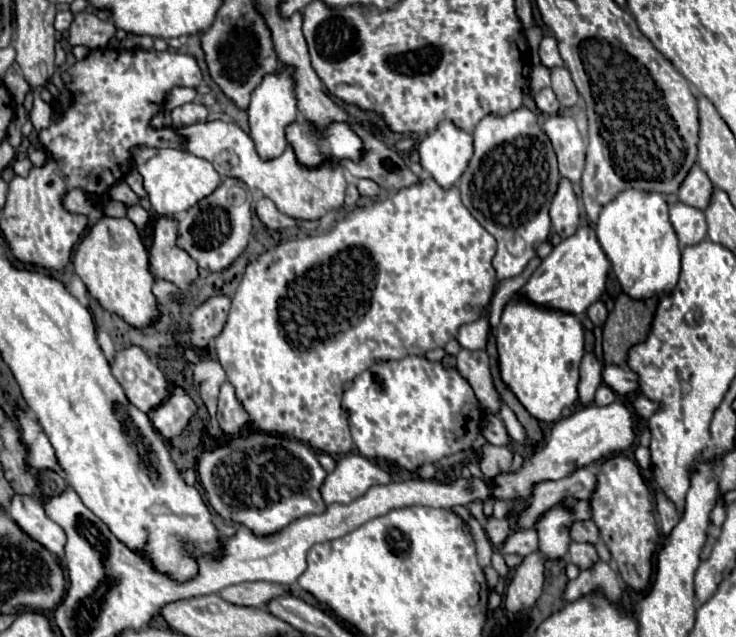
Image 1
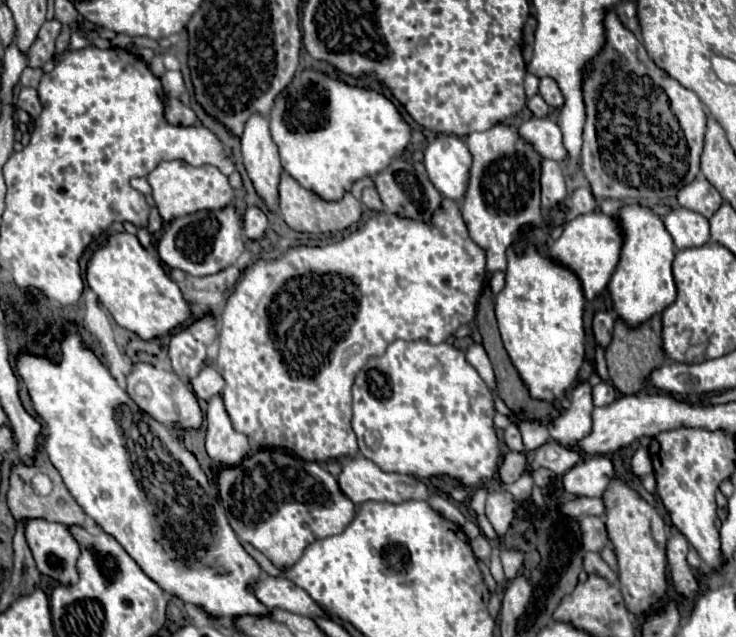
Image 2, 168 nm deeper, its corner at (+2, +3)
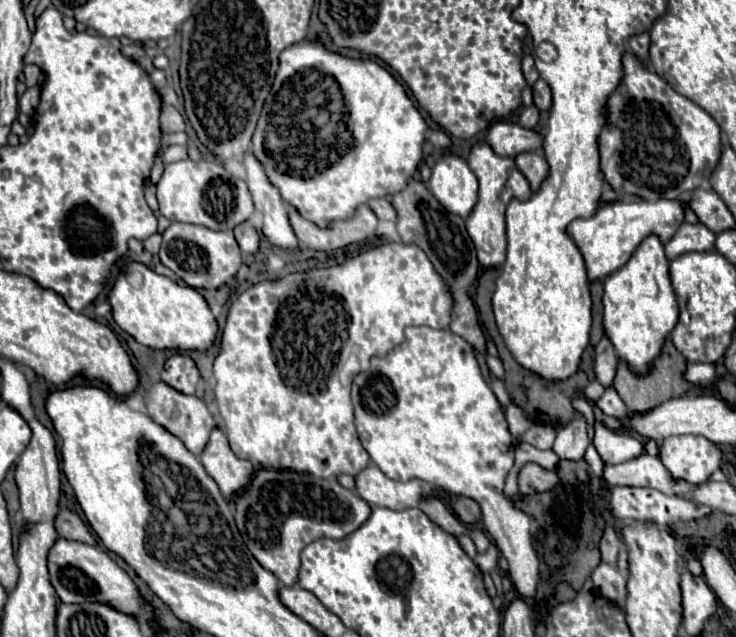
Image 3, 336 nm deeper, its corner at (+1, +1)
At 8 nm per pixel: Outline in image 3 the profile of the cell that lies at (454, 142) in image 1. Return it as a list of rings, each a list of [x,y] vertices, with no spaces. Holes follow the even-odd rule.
[[[449,152],[433,166],[429,188],[447,212],[461,218],[467,218],[477,202],[477,176],[463,158]]]

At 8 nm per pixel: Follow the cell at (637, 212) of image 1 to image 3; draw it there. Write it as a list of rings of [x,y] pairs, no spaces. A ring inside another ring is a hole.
[[[657,236],[645,238],[631,260],[605,278],[603,292],[603,328],[631,372],[645,376],[653,368],[653,360],[661,354],[665,338],[679,322],[679,306],[669,280],[669,260]]]

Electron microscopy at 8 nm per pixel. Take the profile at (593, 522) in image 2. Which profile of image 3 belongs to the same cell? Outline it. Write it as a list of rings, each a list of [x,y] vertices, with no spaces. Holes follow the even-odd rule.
[[[605,528],[605,534],[601,538],[601,558],[603,558],[603,562],[615,566],[617,564],[619,546],[621,546],[621,542],[619,542],[615,530],[613,528]]]

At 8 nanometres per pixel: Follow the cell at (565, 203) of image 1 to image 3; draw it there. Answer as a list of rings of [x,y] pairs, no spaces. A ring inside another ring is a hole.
[[[533,152],[517,154],[515,156],[515,166],[527,178],[533,192],[539,190],[539,184],[547,178],[547,162],[543,160],[541,154],[533,154]]]

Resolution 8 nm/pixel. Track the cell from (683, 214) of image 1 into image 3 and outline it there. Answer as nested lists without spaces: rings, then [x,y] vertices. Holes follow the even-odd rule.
[[[681,224],[675,236],[665,244],[667,260],[687,252],[709,252],[715,244],[715,234],[703,224]]]

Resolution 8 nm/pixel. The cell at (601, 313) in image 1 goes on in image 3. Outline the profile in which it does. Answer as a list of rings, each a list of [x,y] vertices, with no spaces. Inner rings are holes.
[[[603,336],[603,340],[595,346],[595,378],[599,384],[603,384],[605,388],[613,386],[613,378],[617,374],[617,356],[615,350],[611,348],[611,342],[607,340],[607,336]]]

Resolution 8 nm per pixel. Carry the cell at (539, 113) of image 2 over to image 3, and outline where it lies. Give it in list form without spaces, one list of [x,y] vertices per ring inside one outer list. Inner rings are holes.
[[[535,106],[523,108],[523,112],[521,112],[521,116],[519,116],[519,124],[521,124],[523,128],[535,128],[537,120],[539,120],[539,110],[537,110]]]

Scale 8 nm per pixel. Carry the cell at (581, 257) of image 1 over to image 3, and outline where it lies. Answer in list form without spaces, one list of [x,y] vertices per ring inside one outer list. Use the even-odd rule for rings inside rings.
[[[657,200],[657,202],[609,202],[603,204],[595,216],[591,218],[579,218],[573,220],[567,228],[567,232],[573,236],[575,244],[579,246],[583,258],[585,258],[585,266],[587,266],[587,274],[589,280],[597,280],[597,278],[605,278],[609,272],[615,272],[617,268],[621,268],[631,254],[635,252],[635,248],[651,234],[655,234],[663,244],[667,244],[673,234],[677,232],[677,228],[685,222],[685,208],[689,204],[683,200]]]

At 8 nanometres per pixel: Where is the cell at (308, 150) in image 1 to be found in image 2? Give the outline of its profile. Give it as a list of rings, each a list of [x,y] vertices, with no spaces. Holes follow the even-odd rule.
[[[320,72],[296,74],[292,84],[278,94],[270,112],[270,132],[280,150],[282,168],[304,188],[314,190],[326,200],[340,198],[358,178],[374,178],[374,174],[384,170],[396,156],[400,156],[410,142],[410,126],[388,98],[376,90],[354,88],[338,80],[330,80]]]

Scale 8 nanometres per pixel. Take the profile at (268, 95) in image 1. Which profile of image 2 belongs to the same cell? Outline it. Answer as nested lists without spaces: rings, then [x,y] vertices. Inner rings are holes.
[[[252,114],[242,132],[242,156],[252,178],[256,192],[262,196],[268,208],[276,210],[278,180],[282,172],[278,146],[270,136],[270,118]]]

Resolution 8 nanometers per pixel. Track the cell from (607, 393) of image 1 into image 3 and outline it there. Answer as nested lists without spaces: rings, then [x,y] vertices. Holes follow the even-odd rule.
[[[607,388],[605,394],[595,402],[599,406],[599,410],[605,414],[605,416],[613,416],[617,420],[625,420],[629,416],[629,410],[627,406],[623,404],[623,400],[619,398],[619,394],[615,392],[615,388]]]

